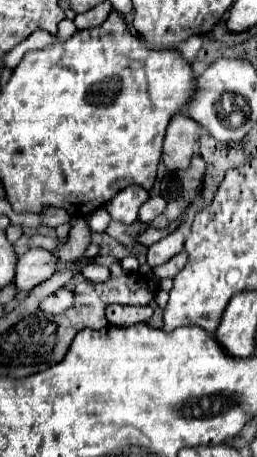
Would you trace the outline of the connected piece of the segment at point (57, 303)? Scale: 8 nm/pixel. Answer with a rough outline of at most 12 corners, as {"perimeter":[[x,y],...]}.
{"perimeter":[[61,287],[49,295],[41,309],[61,315],[73,307],[73,291]]}

